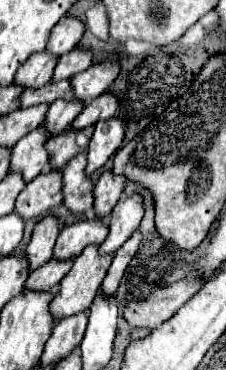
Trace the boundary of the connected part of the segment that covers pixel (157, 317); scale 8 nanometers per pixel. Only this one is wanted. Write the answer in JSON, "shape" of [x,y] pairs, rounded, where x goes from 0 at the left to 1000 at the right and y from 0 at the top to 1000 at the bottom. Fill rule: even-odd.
{"shape":[[[876,743],[876,749],[832,749],[814,759],[788,759],[717,781],[690,781],[681,797],[664,797],[628,819],[566,819],[566,830],[549,835],[549,857],[593,884],[681,889],[690,878],[752,862],[779,846],[779,835],[805,830],[805,819],[850,808],[858,786],[894,781],[912,759],[920,754]]]}

